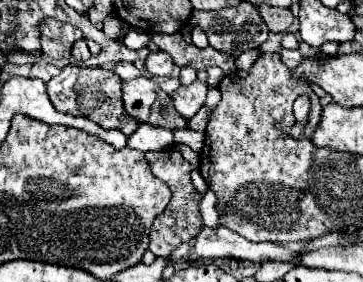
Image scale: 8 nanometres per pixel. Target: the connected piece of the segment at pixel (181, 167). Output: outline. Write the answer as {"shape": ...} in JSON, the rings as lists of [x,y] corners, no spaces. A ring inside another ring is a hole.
{"shape":[[[176,148],[162,150],[162,152],[148,152],[146,160],[152,168],[152,174],[158,176],[160,180],[164,180],[168,184],[168,188],[172,190],[170,204],[154,220],[154,226],[152,226],[152,232],[150,232],[150,252],[152,254],[172,254],[180,244],[192,240],[194,234],[200,232],[202,218],[200,218],[200,212],[198,212],[198,202],[202,200],[202,196],[196,194],[196,190],[192,188],[190,164],[182,158],[182,154]]]}

